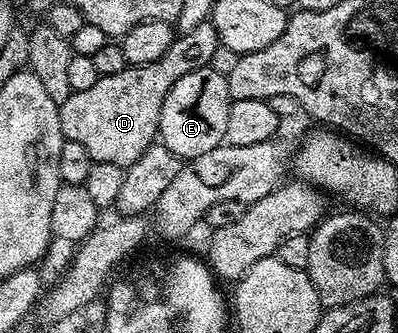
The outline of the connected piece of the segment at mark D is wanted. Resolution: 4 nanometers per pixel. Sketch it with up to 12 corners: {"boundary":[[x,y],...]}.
{"boundary":[[210,20],[153,64],[99,76],[59,103],[66,141],[124,168],[159,133],[161,104],[221,45]]}

